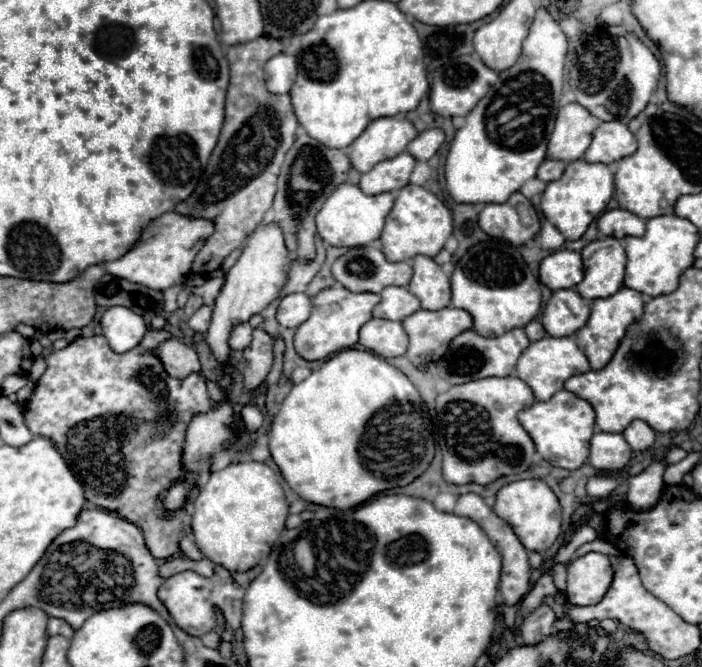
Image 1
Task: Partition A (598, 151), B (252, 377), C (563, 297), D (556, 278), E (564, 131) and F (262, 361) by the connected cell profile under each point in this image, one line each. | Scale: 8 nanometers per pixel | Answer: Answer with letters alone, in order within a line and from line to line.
A
B F
C
D
E

